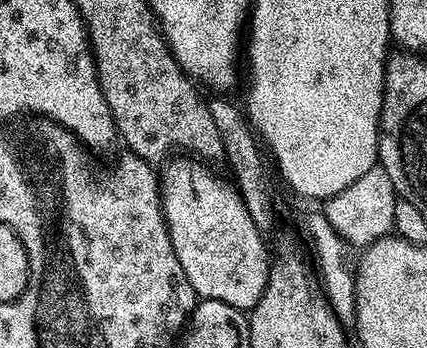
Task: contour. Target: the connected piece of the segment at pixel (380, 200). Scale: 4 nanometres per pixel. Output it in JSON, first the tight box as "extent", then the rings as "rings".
{"extent":[323,166,398,250],"rings":[[[378,166],[367,170],[363,178],[355,178],[355,182],[347,186],[347,190],[339,190],[339,194],[324,201],[323,215],[325,221],[343,237],[346,245],[360,250],[366,244],[390,235],[394,231],[395,206],[398,199],[391,178],[387,178],[387,170]]]}

